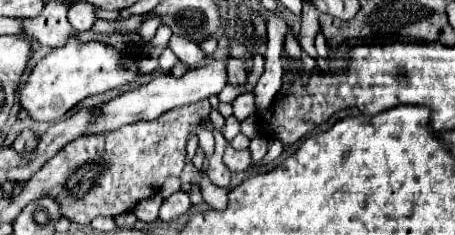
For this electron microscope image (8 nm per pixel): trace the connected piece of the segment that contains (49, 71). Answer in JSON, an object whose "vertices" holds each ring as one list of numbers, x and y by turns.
{"vertices":[[70,38,66,46,52,50,32,68,26,86,20,88,20,106,28,112,32,120,60,120,80,100,134,82,138,78,136,64,138,58,134,54,122,54,116,48,104,46,100,42,82,44,76,38]]}

